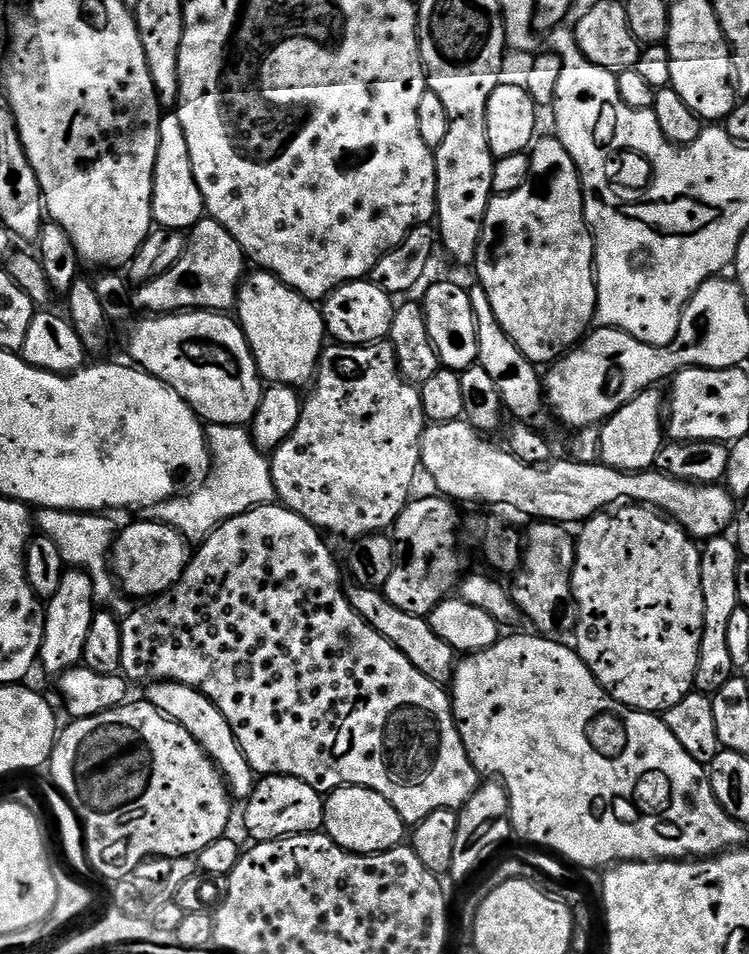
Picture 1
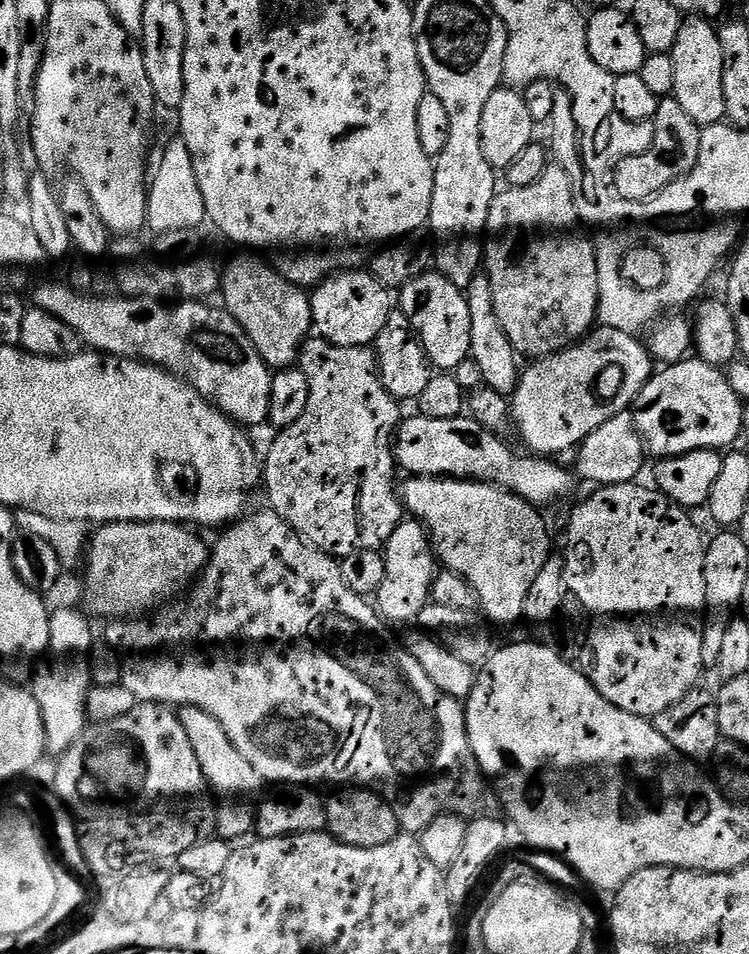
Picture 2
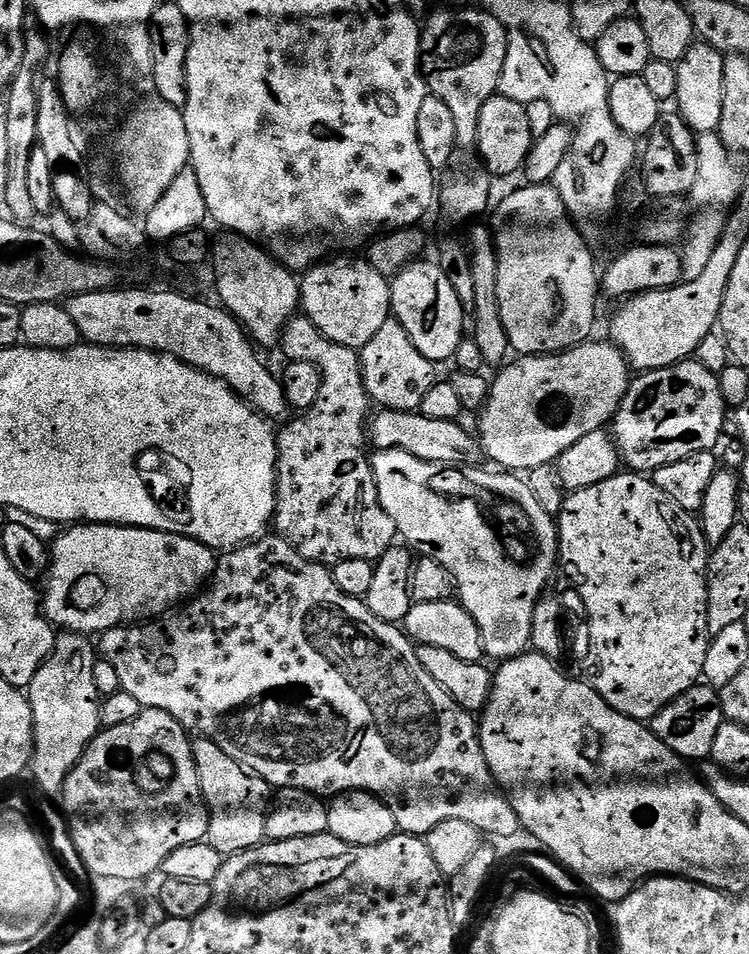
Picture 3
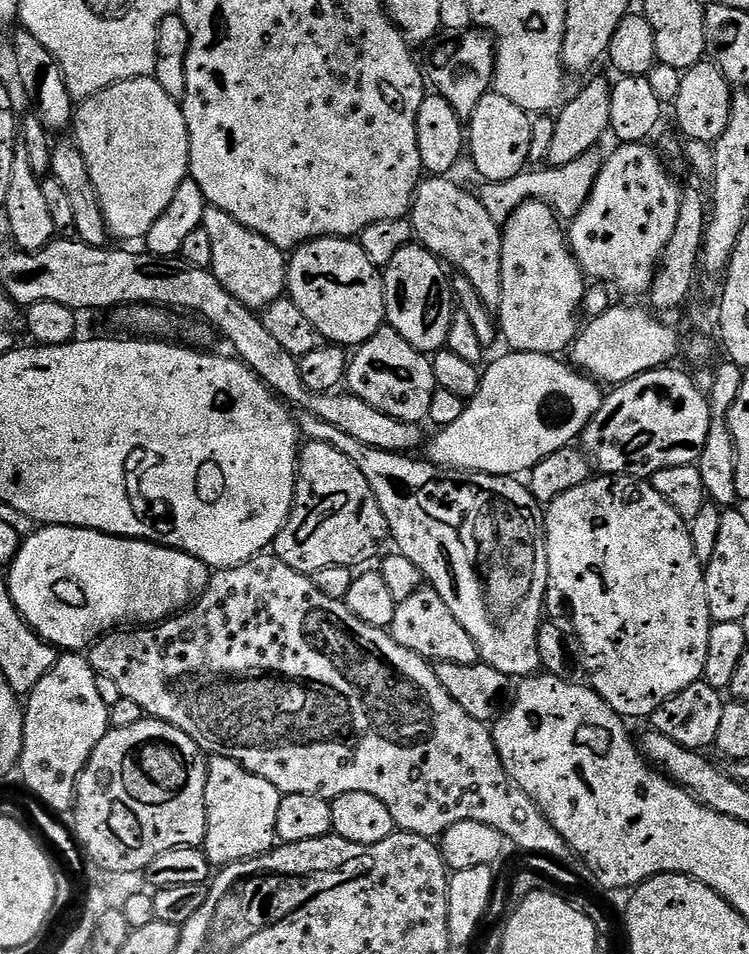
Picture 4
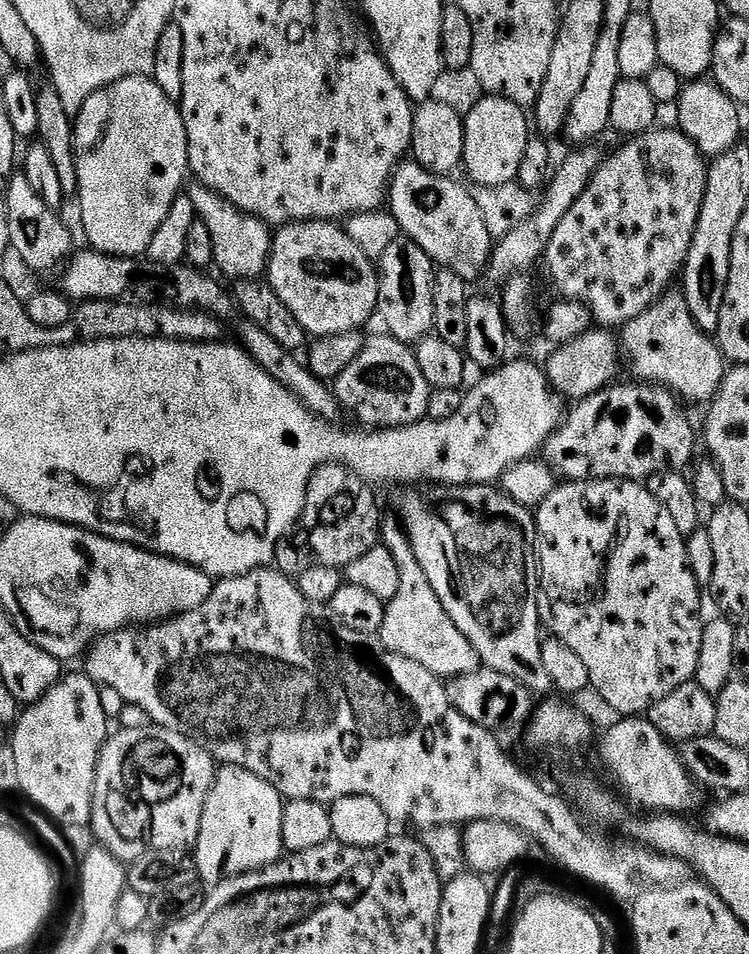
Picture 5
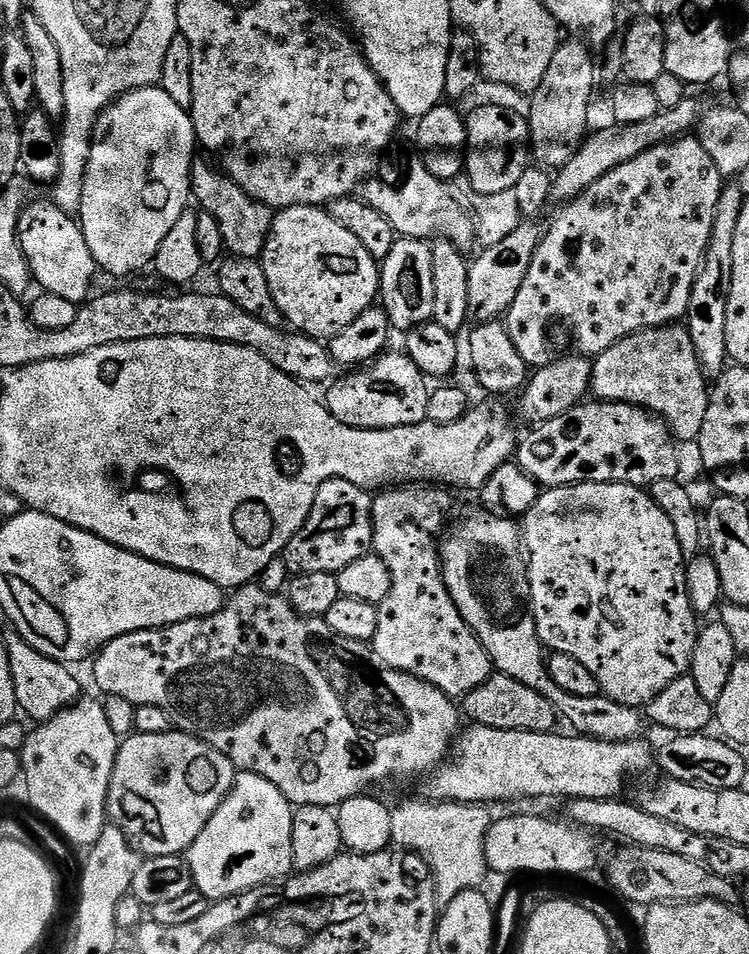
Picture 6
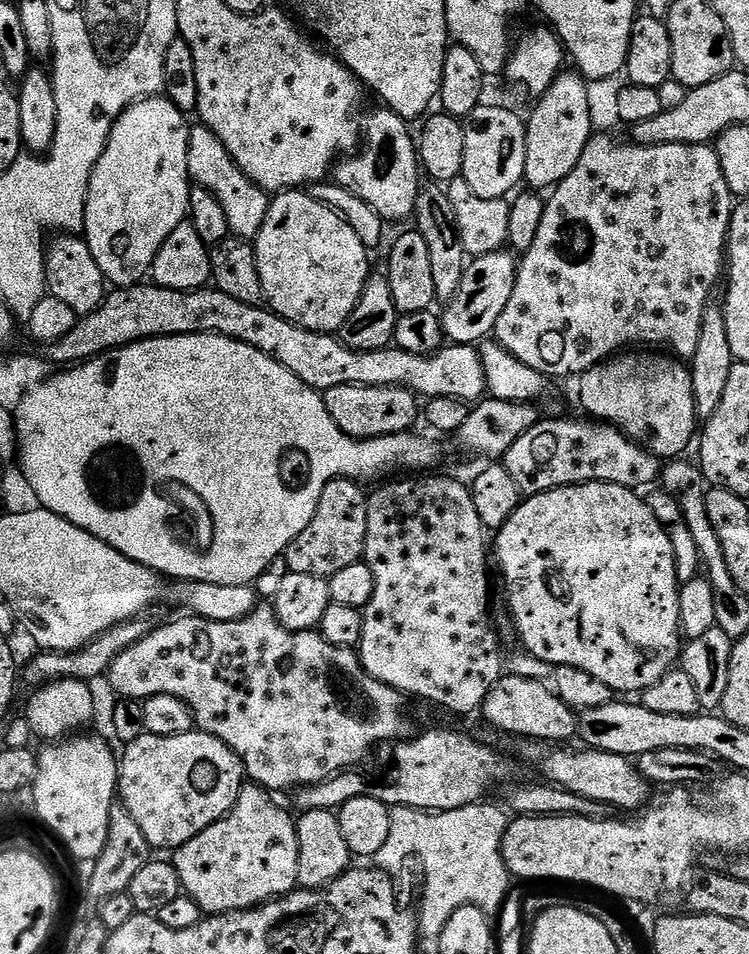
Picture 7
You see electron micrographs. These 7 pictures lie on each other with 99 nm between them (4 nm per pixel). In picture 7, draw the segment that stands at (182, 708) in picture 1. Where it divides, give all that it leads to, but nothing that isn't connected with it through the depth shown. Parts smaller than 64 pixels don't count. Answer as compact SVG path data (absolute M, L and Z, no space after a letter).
M251 782L245 783L244 788L238 794L236 804L221 820L215 820L202 834L198 834L190 842L186 842L181 848L175 849L174 863L178 870L181 889L190 898L198 902L200 909L205 914L221 916L224 912L245 912L248 908L257 908L260 904L267 904L270 900L275 900L277 896L287 896L289 892L295 892L298 888L298 834L296 833L296 820L284 808L279 808L275 804L273 793L266 788L261 788L259 784Z

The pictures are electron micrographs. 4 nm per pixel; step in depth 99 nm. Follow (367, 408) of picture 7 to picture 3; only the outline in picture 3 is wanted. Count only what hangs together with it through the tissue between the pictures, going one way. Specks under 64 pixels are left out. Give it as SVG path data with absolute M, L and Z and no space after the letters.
M390 318L366 342L366 346L359 349L362 378L368 391L369 401L384 410L394 412L415 412L420 407L422 398L426 398L426 390L434 383L432 376L433 361L422 354L418 354L418 346L410 342L410 334L395 320Z

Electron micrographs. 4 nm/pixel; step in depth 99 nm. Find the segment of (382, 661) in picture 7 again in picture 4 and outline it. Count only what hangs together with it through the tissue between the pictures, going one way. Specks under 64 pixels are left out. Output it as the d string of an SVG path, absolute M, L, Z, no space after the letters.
M421 586L410 598L399 601L391 626L391 634L398 646L406 646L406 650L414 650L414 654L423 656L429 662L458 662L474 664L480 660L478 646L474 646L474 638L462 630L462 622L450 614L450 606L442 602L442 598L431 586Z

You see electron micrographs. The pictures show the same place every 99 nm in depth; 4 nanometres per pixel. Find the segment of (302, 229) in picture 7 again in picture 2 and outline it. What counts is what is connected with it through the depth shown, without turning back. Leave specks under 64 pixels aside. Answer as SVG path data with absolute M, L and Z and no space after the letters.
M349 270L328 277L316 285L310 296L315 335L343 348L371 345L394 310L393 297L391 300L388 296L389 289L381 286L368 270Z

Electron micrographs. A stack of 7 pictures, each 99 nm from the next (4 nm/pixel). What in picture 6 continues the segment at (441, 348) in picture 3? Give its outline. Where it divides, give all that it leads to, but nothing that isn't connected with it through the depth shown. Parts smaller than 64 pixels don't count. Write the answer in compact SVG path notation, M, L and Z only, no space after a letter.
M397 239L394 250L380 264L379 303L393 329L407 330L431 321L434 310L434 274L432 245L426 240Z

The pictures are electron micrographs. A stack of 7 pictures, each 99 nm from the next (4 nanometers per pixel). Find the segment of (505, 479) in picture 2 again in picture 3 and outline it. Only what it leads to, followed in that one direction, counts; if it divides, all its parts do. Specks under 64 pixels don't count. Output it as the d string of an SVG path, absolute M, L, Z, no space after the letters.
M380 410L370 420L370 444L373 449L401 448L403 452L414 454L414 458L447 464L449 466L472 466L477 463L476 455L481 455L482 449L477 437L472 436L463 428L463 423L455 420L438 422L438 418L426 418L419 411L394 412Z

